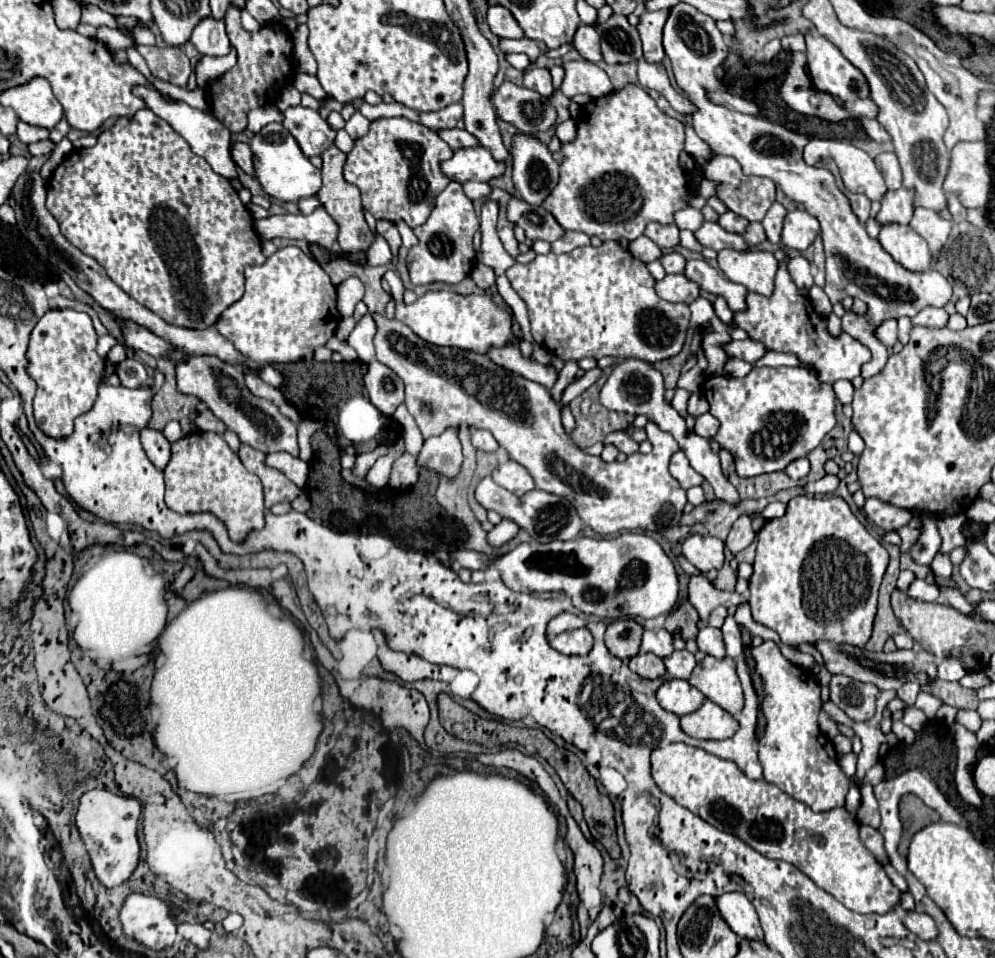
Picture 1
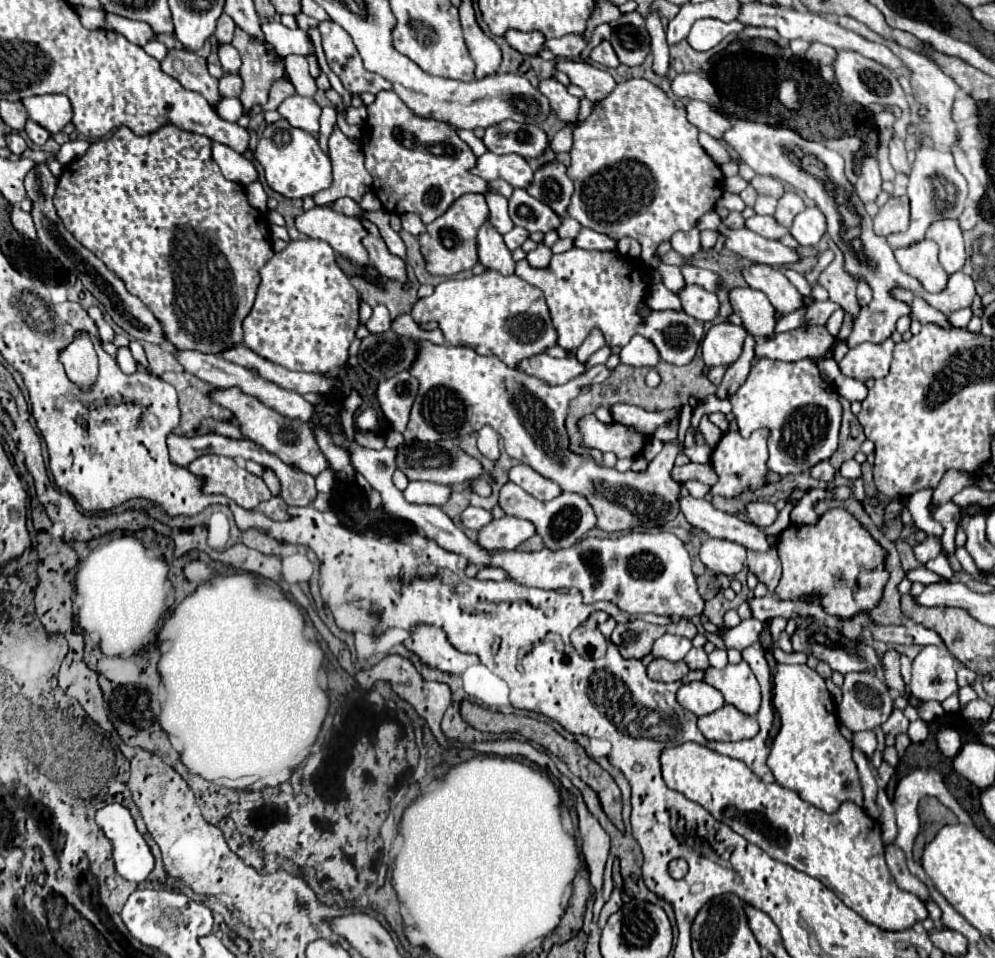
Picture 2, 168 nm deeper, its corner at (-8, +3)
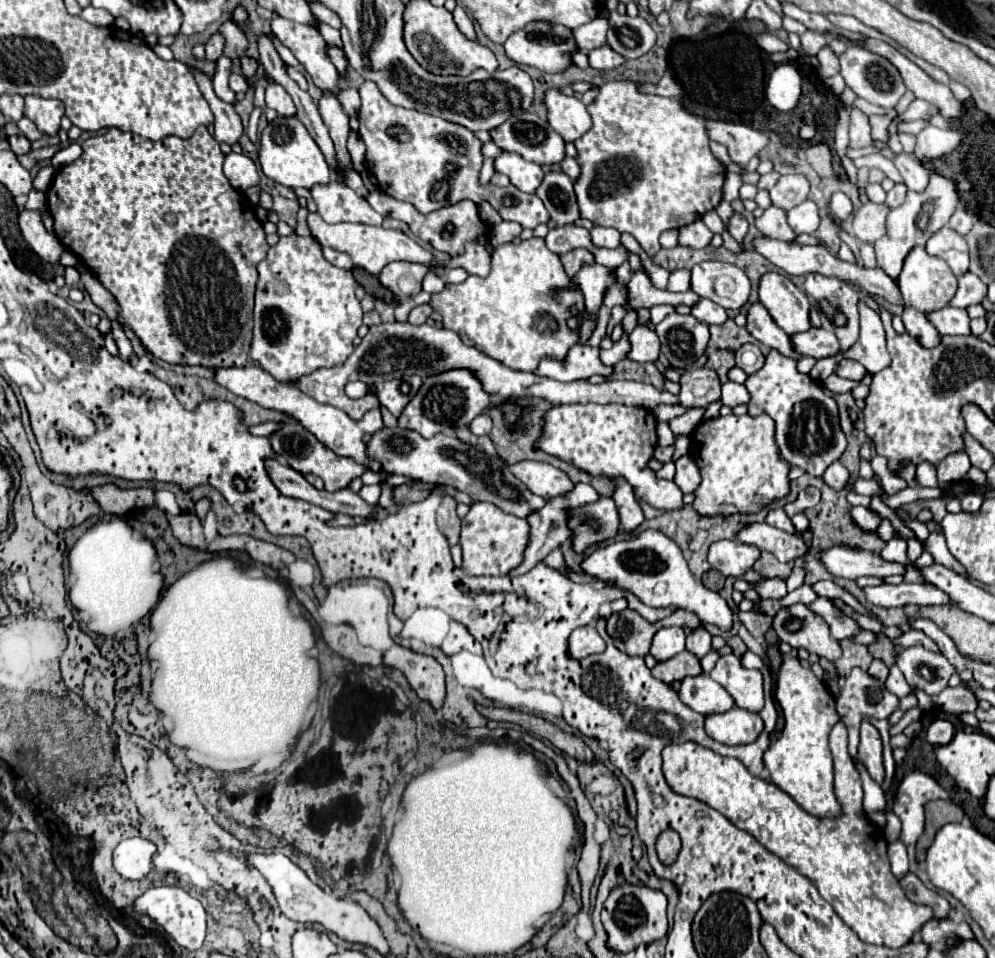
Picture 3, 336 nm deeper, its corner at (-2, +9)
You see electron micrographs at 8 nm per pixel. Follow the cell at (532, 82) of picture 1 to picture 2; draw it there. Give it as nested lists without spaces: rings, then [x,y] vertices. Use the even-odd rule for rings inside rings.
[[[553,78],[543,80],[539,90],[549,98],[551,110],[557,114],[559,120],[563,120],[565,124],[577,126],[577,122],[579,122],[579,98],[573,98],[567,92],[567,88]]]

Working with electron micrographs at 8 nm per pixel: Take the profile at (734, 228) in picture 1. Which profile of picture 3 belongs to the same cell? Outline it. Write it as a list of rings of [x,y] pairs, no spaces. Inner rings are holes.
[[[769,206],[763,216],[755,218],[755,226],[763,236],[769,238],[779,238],[779,240],[787,240],[791,242],[795,238],[795,232],[789,228],[785,212],[777,206]]]

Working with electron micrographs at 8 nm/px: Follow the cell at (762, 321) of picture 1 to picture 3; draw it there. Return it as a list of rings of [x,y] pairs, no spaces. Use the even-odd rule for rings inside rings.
[[[863,308],[859,314],[861,314],[859,338],[849,350],[843,352],[843,358],[857,360],[859,364],[865,366],[869,374],[877,374],[891,362],[891,356],[885,348],[885,330],[875,310]]]

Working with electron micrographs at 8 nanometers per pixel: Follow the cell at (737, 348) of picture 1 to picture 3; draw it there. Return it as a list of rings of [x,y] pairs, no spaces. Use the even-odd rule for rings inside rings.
[[[811,326],[805,332],[793,334],[791,344],[797,354],[801,356],[813,356],[813,358],[825,358],[825,356],[835,356],[839,354],[839,342],[837,336],[831,330],[825,328],[815,328]]]

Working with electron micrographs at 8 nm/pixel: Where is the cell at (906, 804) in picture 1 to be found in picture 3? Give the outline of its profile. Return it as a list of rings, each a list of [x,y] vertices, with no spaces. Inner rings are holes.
[[[931,800],[925,804],[925,830],[917,840],[917,862],[925,862],[925,852],[931,846],[937,830],[949,822],[961,822],[963,810],[953,802],[945,800]]]

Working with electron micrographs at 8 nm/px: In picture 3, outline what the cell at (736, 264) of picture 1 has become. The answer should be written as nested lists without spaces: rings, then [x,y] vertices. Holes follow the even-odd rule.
[[[765,272],[759,278],[759,300],[787,334],[809,330],[809,298],[787,276]]]

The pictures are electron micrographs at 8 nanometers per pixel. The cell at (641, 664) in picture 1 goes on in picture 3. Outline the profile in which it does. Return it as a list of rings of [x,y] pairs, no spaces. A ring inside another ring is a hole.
[[[683,650],[681,654],[677,654],[665,662],[657,662],[657,666],[651,670],[651,674],[661,682],[671,684],[673,680],[683,680],[687,676],[701,674],[701,666],[693,654]]]

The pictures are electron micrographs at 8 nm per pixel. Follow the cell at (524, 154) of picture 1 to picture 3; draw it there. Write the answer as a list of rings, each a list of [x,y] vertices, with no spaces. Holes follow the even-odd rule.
[[[547,172],[535,192],[551,214],[557,226],[573,224],[579,218],[577,200],[573,194],[573,182],[565,172]]]

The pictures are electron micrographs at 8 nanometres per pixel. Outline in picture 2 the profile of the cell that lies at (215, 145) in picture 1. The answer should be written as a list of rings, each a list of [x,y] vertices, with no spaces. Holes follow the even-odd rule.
[[[219,142],[213,144],[213,160],[219,164],[223,176],[231,182],[247,186],[247,184],[253,184],[259,176],[251,160],[247,160],[245,156],[241,156],[239,152],[231,150],[225,144],[219,144]]]

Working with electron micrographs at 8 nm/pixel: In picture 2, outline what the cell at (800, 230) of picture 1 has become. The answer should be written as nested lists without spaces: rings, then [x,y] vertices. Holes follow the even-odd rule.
[[[807,208],[799,216],[795,216],[791,236],[801,246],[815,246],[823,234],[825,234],[825,216],[823,212],[819,212],[819,208]]]

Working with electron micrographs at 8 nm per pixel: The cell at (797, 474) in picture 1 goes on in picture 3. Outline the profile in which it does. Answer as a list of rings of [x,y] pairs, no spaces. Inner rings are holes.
[[[833,462],[823,472],[823,482],[829,484],[831,488],[835,488],[835,490],[841,490],[847,484],[847,478],[849,478],[849,472],[841,466],[841,462]]]

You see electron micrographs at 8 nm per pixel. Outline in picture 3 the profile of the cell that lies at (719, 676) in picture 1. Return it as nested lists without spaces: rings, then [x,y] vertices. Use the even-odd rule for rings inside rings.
[[[735,654],[721,656],[709,674],[735,700],[739,708],[759,712],[763,706],[763,678],[759,670],[747,670]]]

